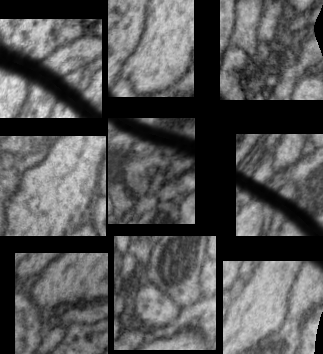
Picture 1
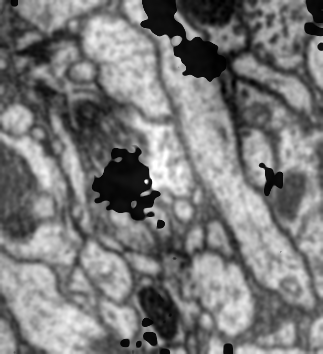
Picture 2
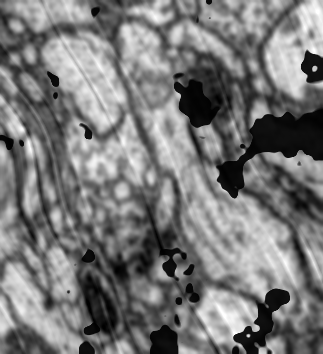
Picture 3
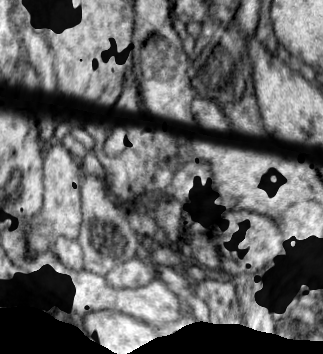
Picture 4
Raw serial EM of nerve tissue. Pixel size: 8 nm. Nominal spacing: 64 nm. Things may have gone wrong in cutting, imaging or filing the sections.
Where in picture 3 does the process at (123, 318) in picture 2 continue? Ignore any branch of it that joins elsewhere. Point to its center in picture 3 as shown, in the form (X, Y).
(73, 315)

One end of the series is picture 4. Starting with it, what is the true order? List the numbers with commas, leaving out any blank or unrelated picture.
4, 3, 1, 2

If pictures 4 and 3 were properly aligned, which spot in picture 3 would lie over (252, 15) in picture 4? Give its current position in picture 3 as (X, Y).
(247, 52)

